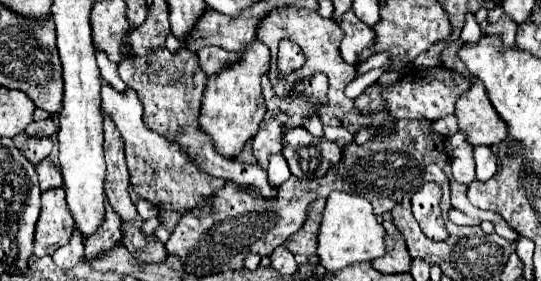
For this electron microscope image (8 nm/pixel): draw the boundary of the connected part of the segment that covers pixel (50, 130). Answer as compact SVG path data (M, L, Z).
M46 118L42 122L32 122L26 128L26 134L30 134L30 136L52 136L54 132L56 132L56 124L52 118Z

